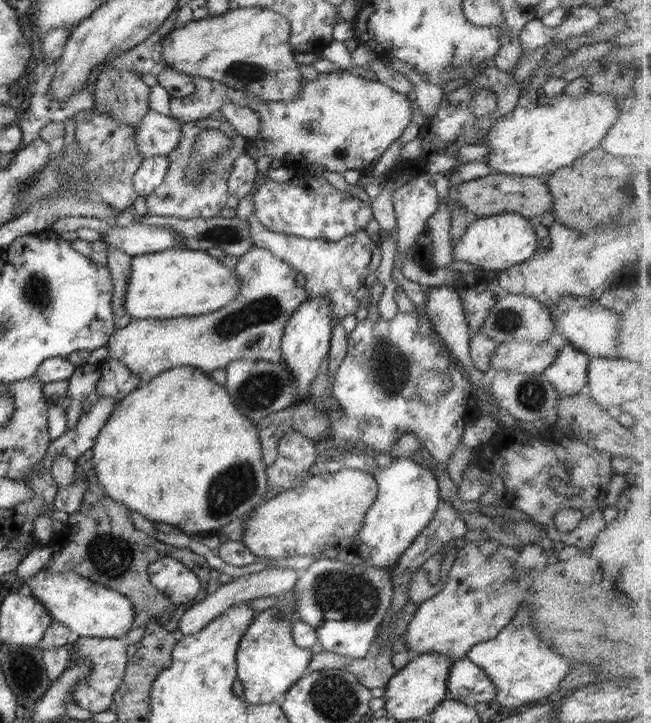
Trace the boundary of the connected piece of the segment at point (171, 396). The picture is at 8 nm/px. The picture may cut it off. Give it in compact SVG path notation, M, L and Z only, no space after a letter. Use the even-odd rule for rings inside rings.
M177 366L167 370L149 380L145 387L134 389L131 394L120 400L113 408L108 422L104 424L104 428L96 436L96 442L92 445L91 453L94 472L106 496L121 502L121 505L127 509L142 514L144 518L148 518L152 523L165 522L179 529L188 537L205 531L212 532L218 530L219 527L224 527L230 524L232 520L244 516L244 514L253 510L254 506L260 506L267 501L265 494L267 494L266 486L268 479L266 477L266 470L268 466L262 459L260 432L256 424L234 407L234 403L232 403L225 385L214 382L210 373L206 374L192 366Z

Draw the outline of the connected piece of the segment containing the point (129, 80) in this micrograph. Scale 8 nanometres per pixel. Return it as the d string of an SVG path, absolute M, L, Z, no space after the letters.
M109 64L98 68L100 74L94 87L95 108L110 109L110 116L124 124L129 124L132 128L137 127L137 122L143 117L143 114L149 109L149 96L151 87L141 80L136 73L128 69L112 69Z

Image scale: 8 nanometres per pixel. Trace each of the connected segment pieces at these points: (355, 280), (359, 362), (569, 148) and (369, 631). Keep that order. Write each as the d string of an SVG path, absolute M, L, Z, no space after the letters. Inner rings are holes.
M253 216L246 222L254 241L253 246L273 250L280 260L303 274L307 280L304 287L309 296L327 296L331 302L331 310L339 320L347 314L355 314L360 302L369 306L370 288L377 279L376 268L381 260L381 249L378 242L373 242L368 230L358 229L341 240L325 241L272 232Z
M416 310L410 313L397 312L390 320L380 319L374 321L364 319L358 321L356 327L346 337L346 356L340 364L332 388L332 397L340 405L338 412L327 412L330 418L330 430L328 438L322 442L316 441L316 462L309 469L312 475L333 474L343 469L360 470L364 473L375 474L378 466L376 459L380 453L387 452L404 433L412 433L438 463L444 463L450 459L450 455L462 442L466 426L475 422L479 417L477 410L478 398L472 389L472 383L464 375L462 369L453 363L451 353L444 346L443 340L431 327L431 322ZM432 370L441 373L452 383L452 386L436 398L432 404L424 404L417 393L418 378L424 372ZM364 443L367 451L354 451L357 444Z
M530 89L528 93L521 94L519 104L512 113L496 118L487 130L483 143L490 148L490 151L484 161L496 173L538 177L546 182L556 169L570 166L578 157L594 150L604 138L604 134L612 128L613 122L616 122L616 114L618 114L618 102L612 100L611 94L602 96L602 93L598 94L588 89L587 93L582 93L578 97L570 97L566 93L559 97L549 97L542 93L541 89Z
M316 559L306 570L298 570L299 577L294 590L297 592L297 611L294 618L307 622L316 629L324 651L330 651L348 658L362 659L374 646L378 628L381 626L391 605L393 586L389 570L362 566L361 564L343 563L338 559Z

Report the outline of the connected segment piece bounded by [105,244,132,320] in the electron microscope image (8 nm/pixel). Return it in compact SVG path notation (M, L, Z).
M107 245L107 263L105 264L112 275L113 297L112 304L116 314L116 320L122 315L124 289L129 280L129 270L132 257L116 246Z

